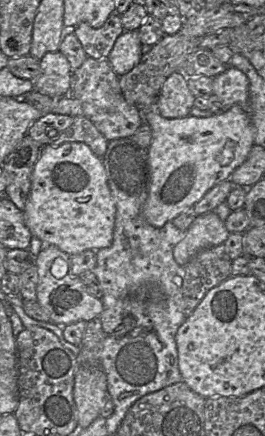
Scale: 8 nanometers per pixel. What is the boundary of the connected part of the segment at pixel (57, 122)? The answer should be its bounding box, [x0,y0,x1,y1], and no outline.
[27,112,108,158]

